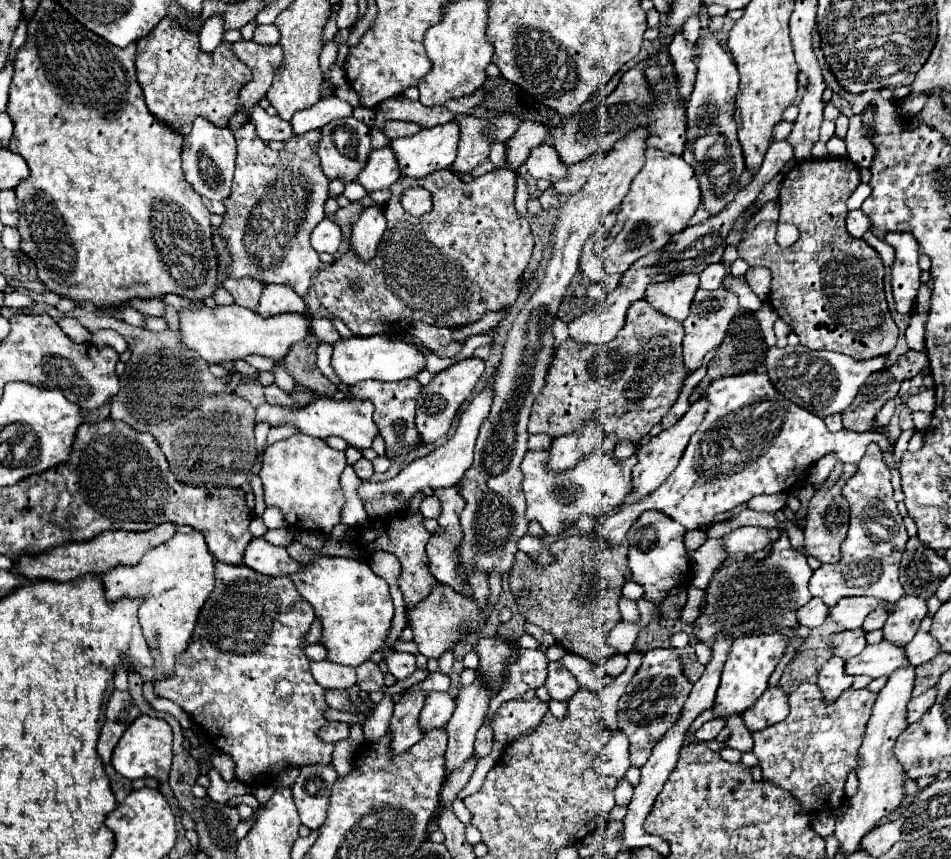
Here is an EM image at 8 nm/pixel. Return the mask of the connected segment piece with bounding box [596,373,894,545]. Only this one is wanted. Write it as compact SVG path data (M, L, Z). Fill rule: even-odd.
M744 373L744 375L720 377L720 379L712 381L712 385L706 391L706 397L710 399L710 407L706 411L702 425L692 435L678 467L646 501L632 505L630 509L622 509L616 515L608 517L606 523L602 523L596 531L602 541L606 541L610 545L622 543L626 537L626 531L632 527L632 523L638 519L638 515L648 509L662 511L664 515L672 517L674 521L678 521L686 529L700 529L702 525L708 525L716 515L730 511L742 503L748 503L754 495L780 493L780 491L790 489L792 485L800 485L806 479L808 467L830 451L838 453L838 459L842 463L858 463L866 451L866 445L878 443L888 467L892 469L892 465L894 465L892 443L886 435L882 435L882 433L856 433L856 431L848 431L848 429L842 429L838 433L830 433L826 429L826 423L822 417L818 417L818 415L810 413L808 409L802 409L796 403L782 397L772 387L772 383L766 375Z

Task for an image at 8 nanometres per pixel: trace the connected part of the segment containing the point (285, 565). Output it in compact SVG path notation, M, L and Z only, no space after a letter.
M262 537L252 539L248 543L246 553L244 553L244 565L270 577L294 575L296 571L302 569L302 563L294 561L284 547L270 545Z

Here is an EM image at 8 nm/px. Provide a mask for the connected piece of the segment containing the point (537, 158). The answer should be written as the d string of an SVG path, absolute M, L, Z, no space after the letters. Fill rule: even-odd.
M552 145L534 147L526 159L526 167L534 179L548 179L552 183L564 179L568 169L568 165L562 163L562 159L556 155L556 149Z

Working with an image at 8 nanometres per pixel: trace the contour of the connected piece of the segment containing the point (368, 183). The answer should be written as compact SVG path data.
M382 147L378 151L372 151L368 155L366 167L358 175L358 183L368 191L380 191L388 189L396 179L400 177L394 153L388 147Z

